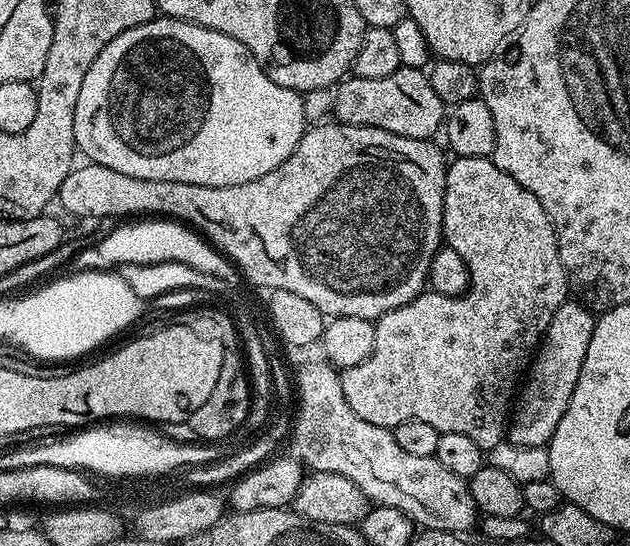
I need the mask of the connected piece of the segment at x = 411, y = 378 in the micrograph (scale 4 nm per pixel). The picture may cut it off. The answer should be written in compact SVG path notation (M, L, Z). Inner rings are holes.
M456 156L445 168L445 196L443 197L443 239L463 261L467 261L469 270L469 287L462 295L447 297L434 291L426 290L420 298L415 298L399 309L391 309L391 313L383 313L377 320L375 329L375 349L371 349L371 357L367 361L359 361L359 365L351 365L340 372L343 395L347 403L363 421L371 421L371 425L379 425L392 429L399 421L427 421L427 425L435 425L441 433L463 433L475 441L481 450L488 453L503 442L507 435L507 424L511 418L511 408L515 403L515 392L526 374L527 368L541 341L545 337L547 325L551 325L551 317L555 317L555 309L567 301L567 280L565 267L561 264L557 248L557 234L539 201L519 181L512 179L499 165L495 165L489 157Z

